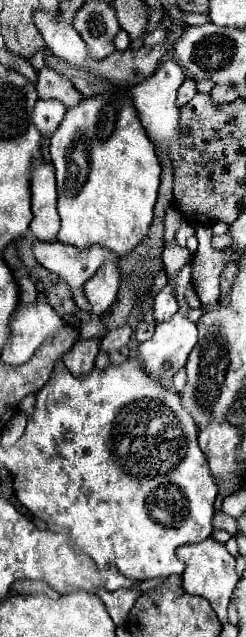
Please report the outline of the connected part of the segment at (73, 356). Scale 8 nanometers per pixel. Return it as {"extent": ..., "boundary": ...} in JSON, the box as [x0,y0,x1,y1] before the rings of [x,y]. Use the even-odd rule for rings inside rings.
{"extent":[62,338,100,376],"boundary":[[[92,338],[92,340],[78,340],[74,344],[74,348],[62,358],[66,368],[76,374],[76,376],[84,376],[94,368],[94,360],[96,354],[100,352],[100,338]]]}

